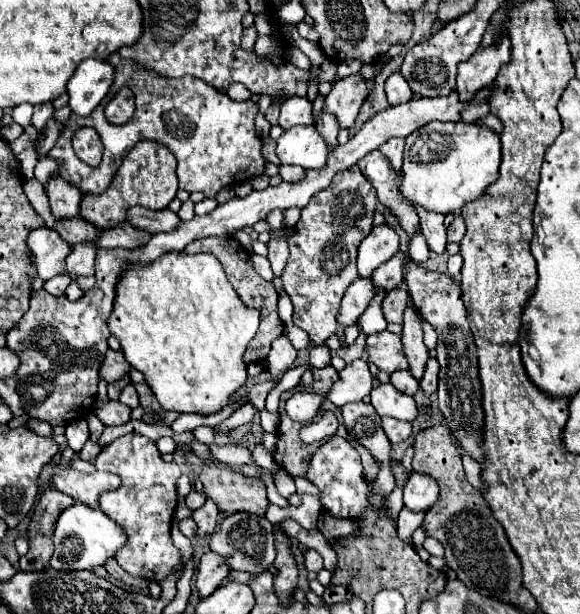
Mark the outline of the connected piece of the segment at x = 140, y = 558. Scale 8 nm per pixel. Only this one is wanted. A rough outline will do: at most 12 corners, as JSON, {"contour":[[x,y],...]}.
{"contour":[[130,433],[96,469],[122,479],[100,509],[128,533],[118,565],[160,583],[180,565],[170,539],[180,465]]}

